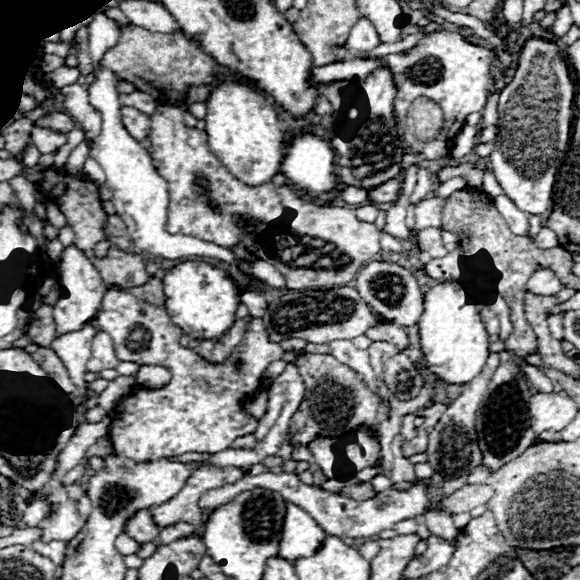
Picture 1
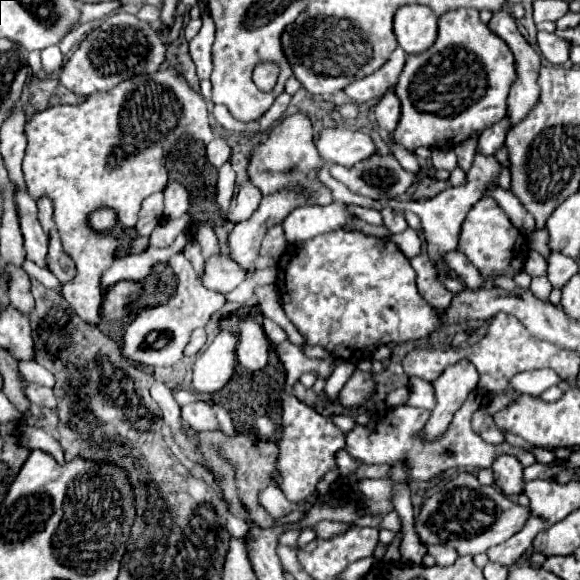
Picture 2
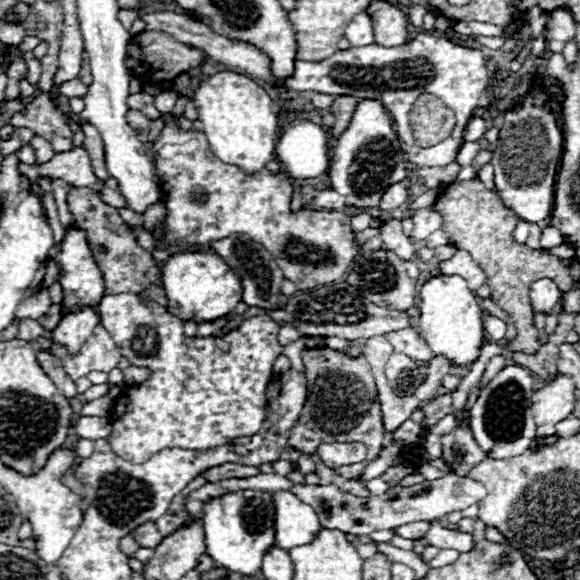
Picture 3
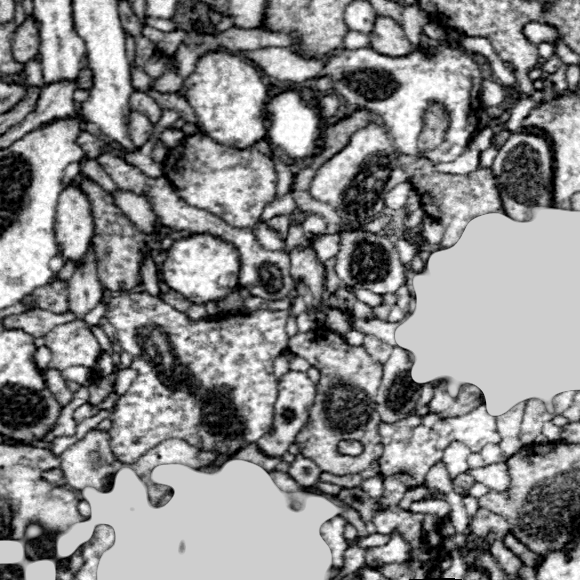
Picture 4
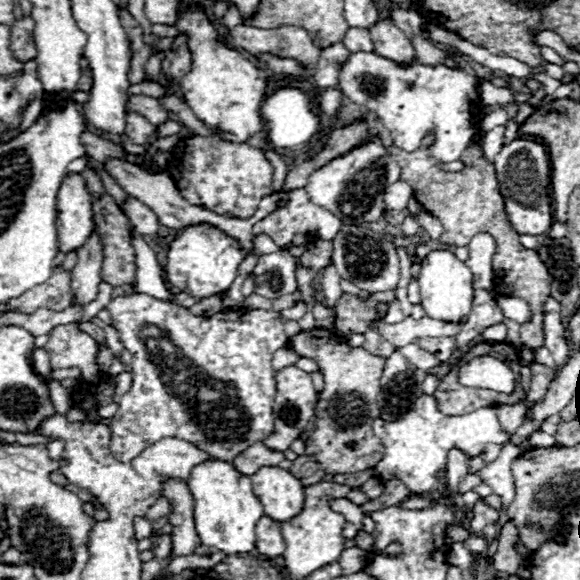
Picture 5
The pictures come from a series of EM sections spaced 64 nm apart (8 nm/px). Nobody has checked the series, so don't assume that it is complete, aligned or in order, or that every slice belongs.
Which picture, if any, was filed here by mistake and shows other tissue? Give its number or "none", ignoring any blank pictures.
2

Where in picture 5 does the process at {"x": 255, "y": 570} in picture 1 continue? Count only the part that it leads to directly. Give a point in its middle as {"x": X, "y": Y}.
{"x": 226, "y": 511}

